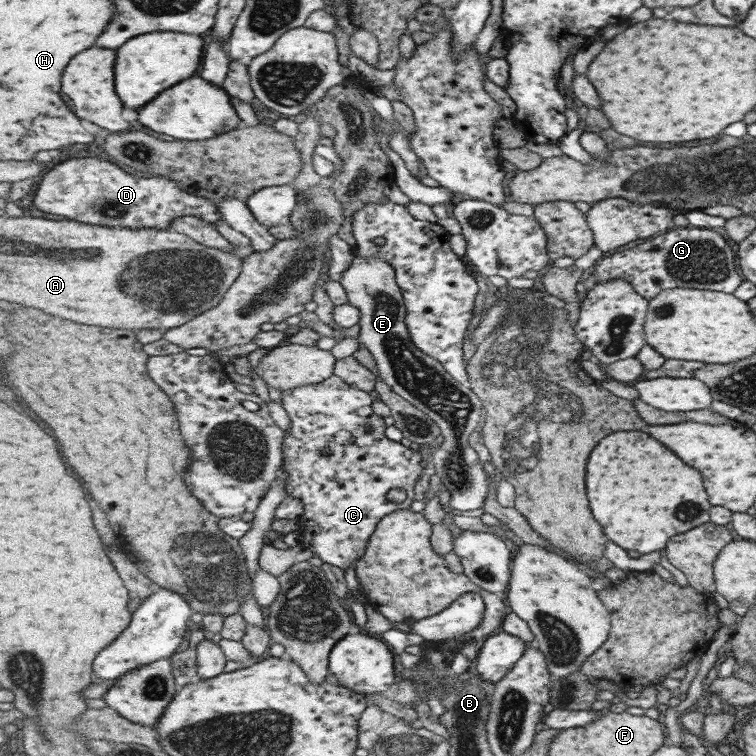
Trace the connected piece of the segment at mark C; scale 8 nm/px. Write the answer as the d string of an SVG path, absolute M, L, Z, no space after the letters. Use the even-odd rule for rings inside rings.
M337 374L319 384L283 390L281 397L282 406L291 419L291 426L284 436L285 490L287 496L299 497L305 505L304 513L298 518L302 533L298 542L311 549L323 562L346 570L365 554L365 546L385 514L411 508L415 500L415 484L423 475L423 456L415 445L387 438L385 417L375 413L371 393L351 386ZM323 448L328 448L329 453L323 454ZM393 488L405 490L406 500L401 503L387 500L387 494Z

